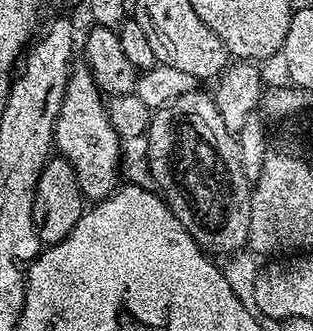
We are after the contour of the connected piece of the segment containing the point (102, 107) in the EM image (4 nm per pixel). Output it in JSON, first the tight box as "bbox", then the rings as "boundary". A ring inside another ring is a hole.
{"bbox":[52,66,122,201],"boundary":[[[87,66],[73,67],[63,90],[63,100],[57,110],[55,128],[52,131],[54,148],[67,160],[78,178],[85,201],[104,200],[116,191],[116,174],[121,171],[122,138],[114,130],[108,117],[105,97],[94,82],[92,71]],[[60,151],[60,152],[59,152]]]}

